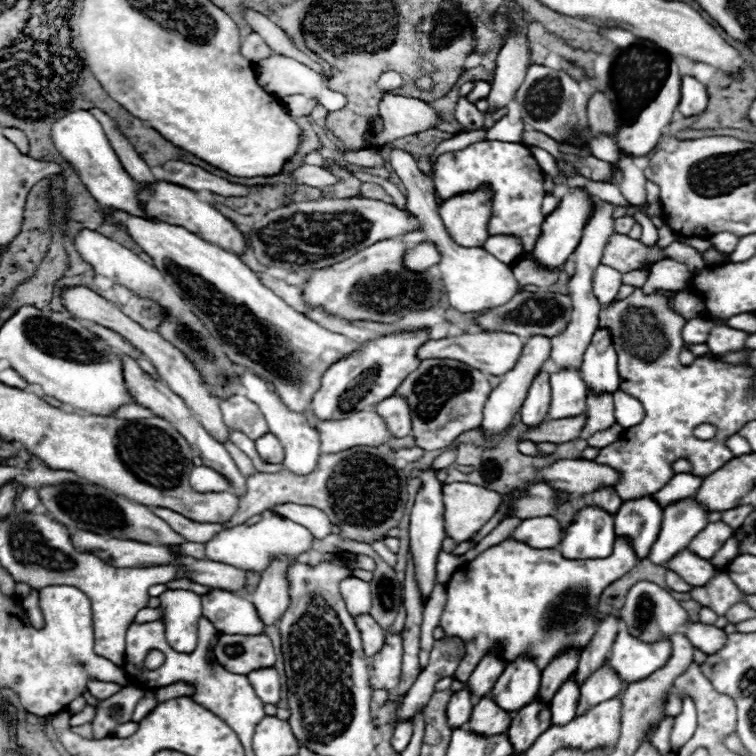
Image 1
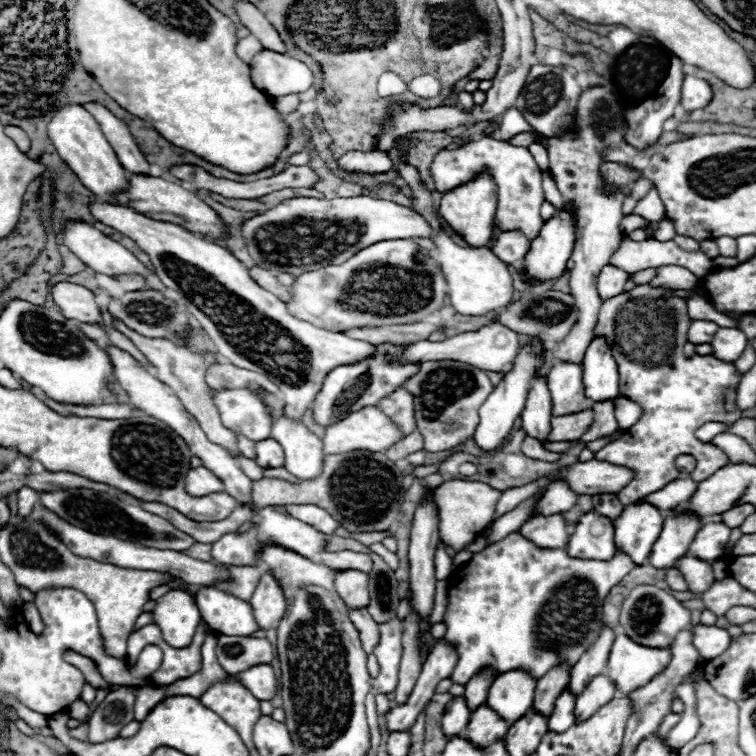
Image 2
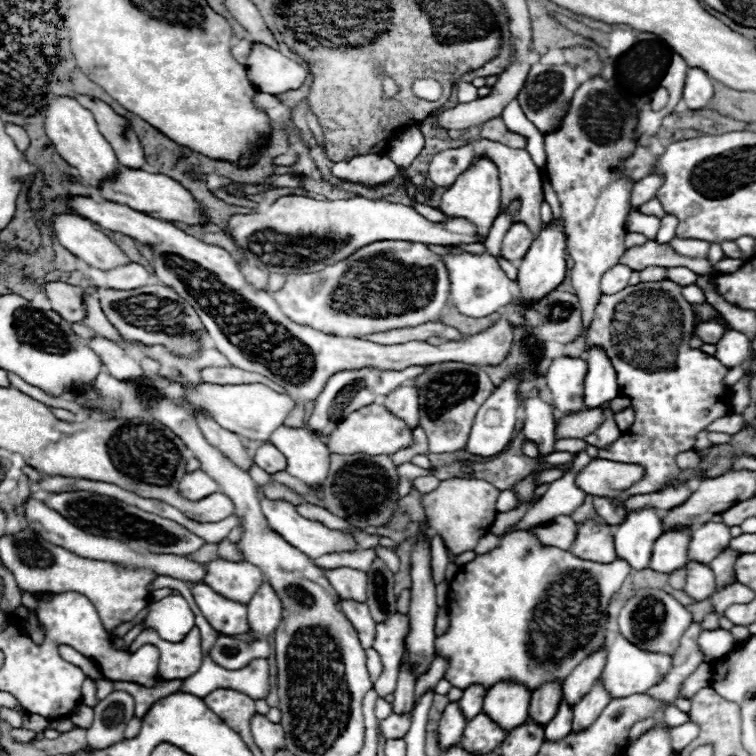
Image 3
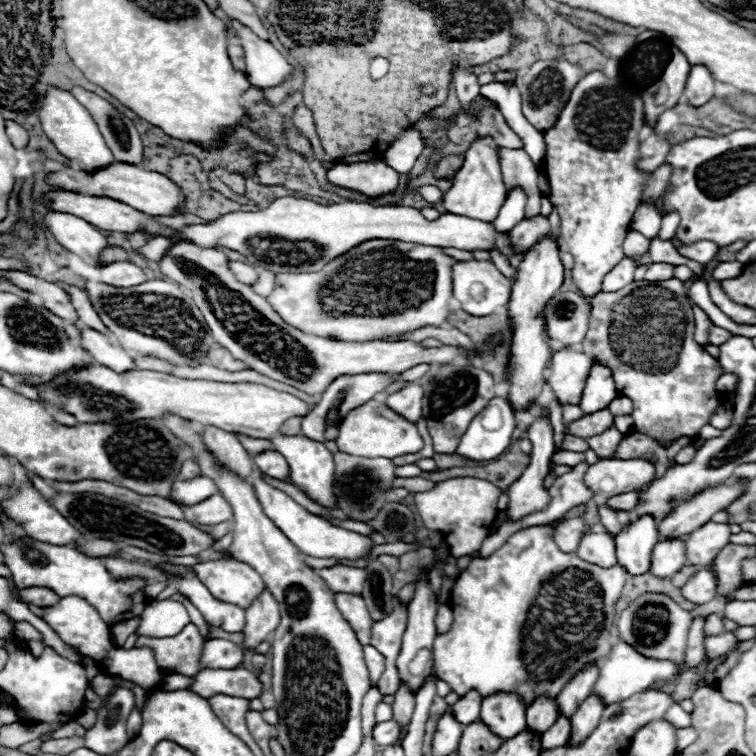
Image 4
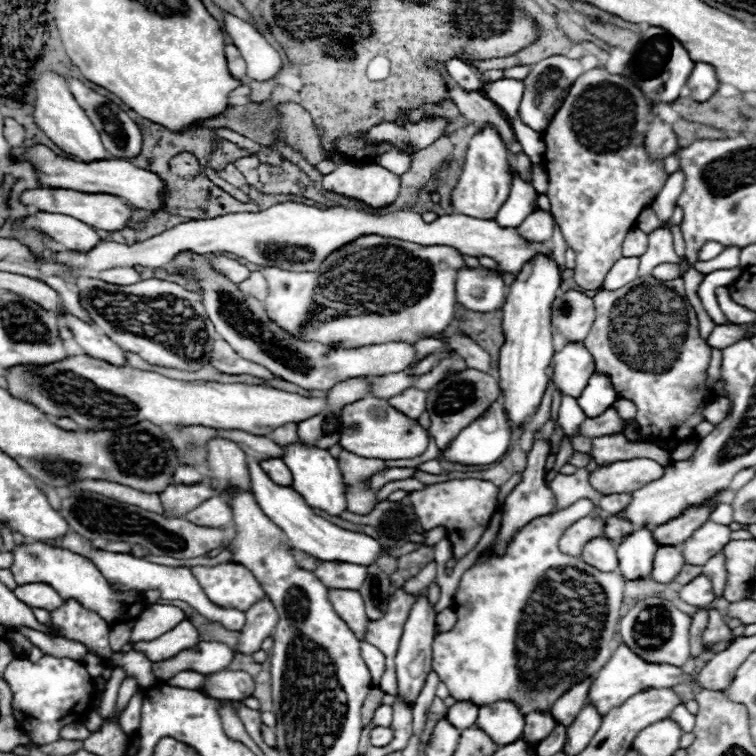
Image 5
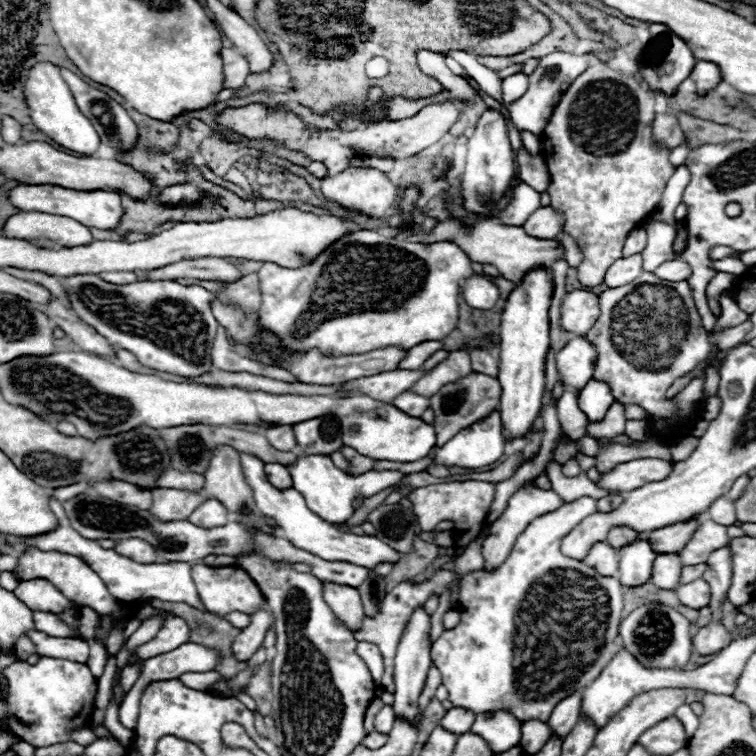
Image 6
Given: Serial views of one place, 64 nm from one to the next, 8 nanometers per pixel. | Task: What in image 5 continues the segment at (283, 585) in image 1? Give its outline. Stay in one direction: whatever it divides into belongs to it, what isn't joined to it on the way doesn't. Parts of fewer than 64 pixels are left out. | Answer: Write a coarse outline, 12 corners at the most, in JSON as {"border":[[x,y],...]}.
{"border":[[268,598],[246,612],[236,650],[250,656],[278,624]]}

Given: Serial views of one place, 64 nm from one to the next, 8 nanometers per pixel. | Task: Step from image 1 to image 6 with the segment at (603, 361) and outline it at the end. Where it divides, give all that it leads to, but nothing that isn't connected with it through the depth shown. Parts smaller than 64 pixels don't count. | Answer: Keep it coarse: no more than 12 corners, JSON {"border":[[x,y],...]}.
{"border":[[590,380],[578,396],[588,422],[600,422],[614,396]]}

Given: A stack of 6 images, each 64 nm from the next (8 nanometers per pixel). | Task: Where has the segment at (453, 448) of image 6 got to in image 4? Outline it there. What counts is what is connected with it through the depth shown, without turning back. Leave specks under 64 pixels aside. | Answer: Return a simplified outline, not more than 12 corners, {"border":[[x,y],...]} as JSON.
{"border":[[496,396],[470,422],[454,454],[494,460],[510,446],[514,410]]}

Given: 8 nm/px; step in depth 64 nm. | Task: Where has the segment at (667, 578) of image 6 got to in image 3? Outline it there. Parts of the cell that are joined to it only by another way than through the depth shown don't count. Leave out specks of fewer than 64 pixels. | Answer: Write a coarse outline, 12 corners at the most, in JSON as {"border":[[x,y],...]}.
{"border":[[666,530],[650,568],[670,574],[688,558],[692,530]]}

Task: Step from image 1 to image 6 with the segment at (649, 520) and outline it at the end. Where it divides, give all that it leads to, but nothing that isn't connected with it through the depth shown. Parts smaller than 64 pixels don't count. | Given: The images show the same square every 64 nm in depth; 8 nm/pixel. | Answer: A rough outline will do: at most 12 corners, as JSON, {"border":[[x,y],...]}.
{"border":[[640,538],[620,552],[620,584],[650,580],[656,554]]}

